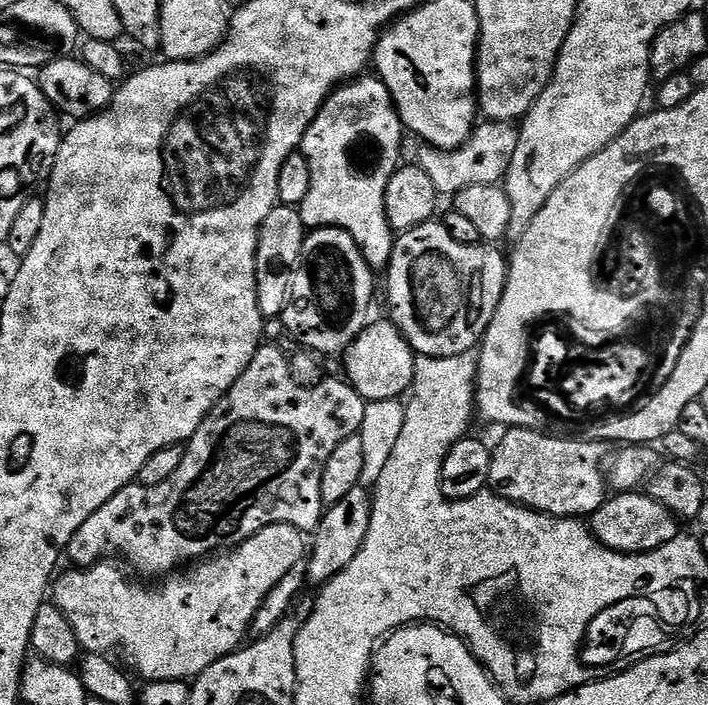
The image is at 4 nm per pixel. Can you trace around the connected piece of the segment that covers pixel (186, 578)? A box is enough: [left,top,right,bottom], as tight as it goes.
[50,524,305,682]

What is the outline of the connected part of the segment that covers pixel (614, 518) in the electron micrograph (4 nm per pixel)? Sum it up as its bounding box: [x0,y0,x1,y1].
[590,490,678,552]

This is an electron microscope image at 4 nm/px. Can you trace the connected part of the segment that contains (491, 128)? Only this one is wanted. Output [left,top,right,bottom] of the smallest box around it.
[414,122,520,197]

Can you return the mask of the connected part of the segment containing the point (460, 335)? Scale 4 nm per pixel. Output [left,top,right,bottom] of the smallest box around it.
[386,222,508,356]

